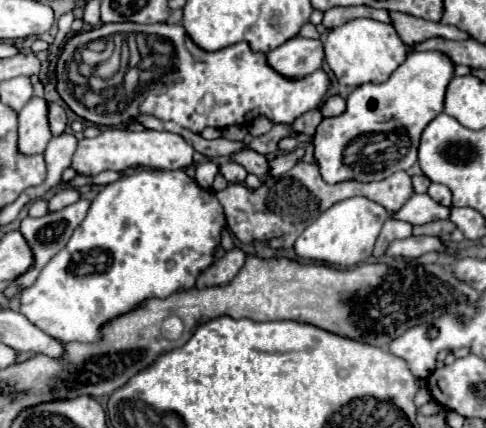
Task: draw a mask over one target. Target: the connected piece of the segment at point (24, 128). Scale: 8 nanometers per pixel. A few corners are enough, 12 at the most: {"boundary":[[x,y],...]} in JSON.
{"boundary":[[32,97],[18,113],[20,151],[44,153],[52,137],[48,101]]}

